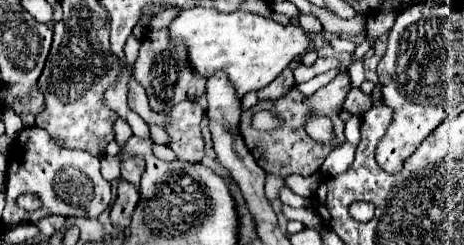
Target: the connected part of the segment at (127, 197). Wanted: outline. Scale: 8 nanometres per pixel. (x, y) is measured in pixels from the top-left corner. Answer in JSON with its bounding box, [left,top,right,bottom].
[109,180,139,226]

